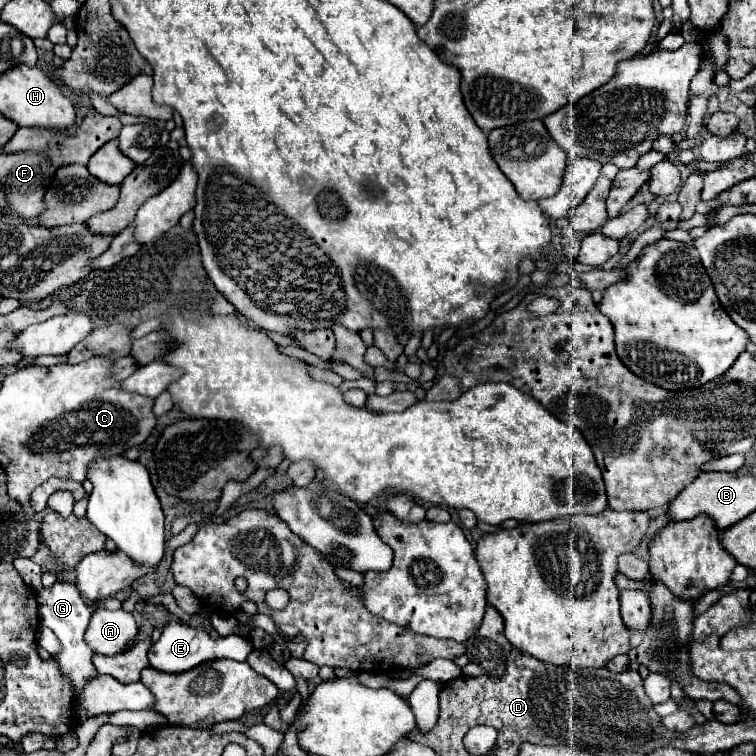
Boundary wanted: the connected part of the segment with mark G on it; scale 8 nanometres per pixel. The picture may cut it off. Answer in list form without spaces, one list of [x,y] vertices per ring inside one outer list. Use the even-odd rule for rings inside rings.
[[[57,581],[53,587],[41,589],[41,593],[37,595],[37,603],[39,603],[41,623],[47,625],[57,635],[57,639],[61,641],[61,653],[55,657],[55,661],[61,665],[61,671],[71,679],[75,693],[79,697],[83,683],[97,673],[93,667],[93,661],[91,661],[93,651],[89,649],[89,645],[83,639],[93,611],[85,603],[81,593],[77,593],[77,587],[73,583],[67,583],[67,581]]]

